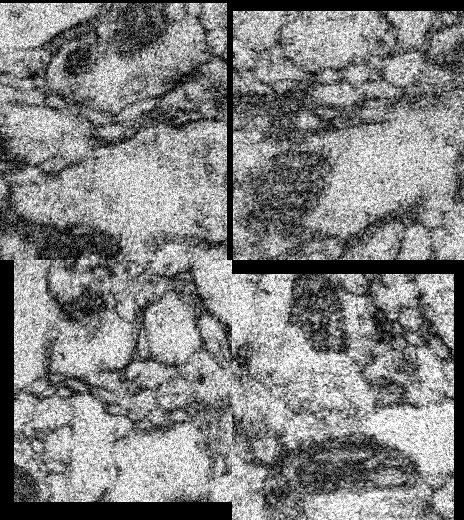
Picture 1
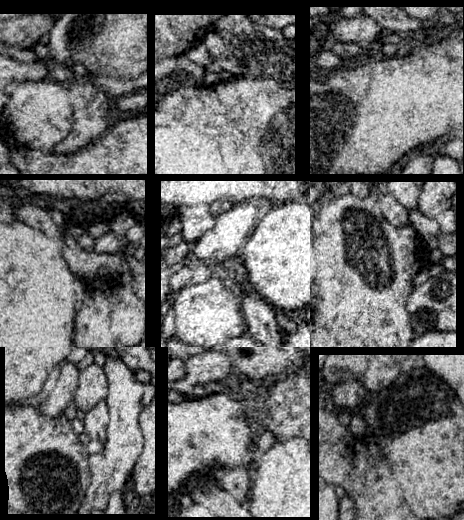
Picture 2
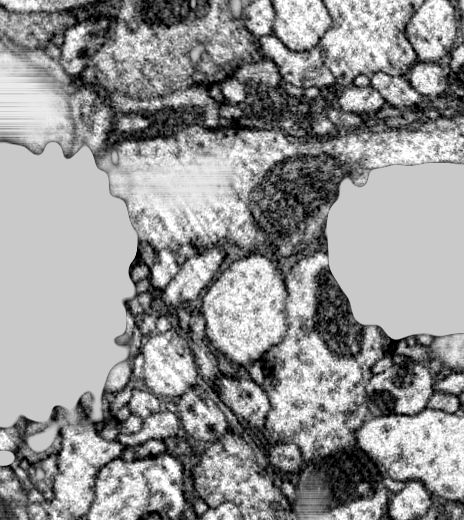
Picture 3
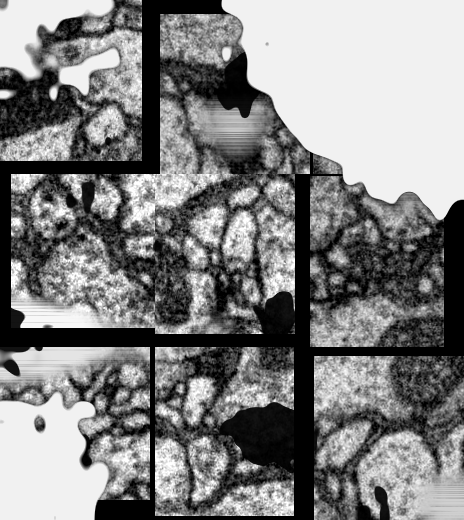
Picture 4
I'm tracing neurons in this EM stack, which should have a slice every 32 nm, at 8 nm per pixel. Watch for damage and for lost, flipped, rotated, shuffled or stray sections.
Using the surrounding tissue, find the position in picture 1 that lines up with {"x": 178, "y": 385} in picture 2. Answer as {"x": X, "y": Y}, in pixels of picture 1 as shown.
{"x": 150, "y": 415}

